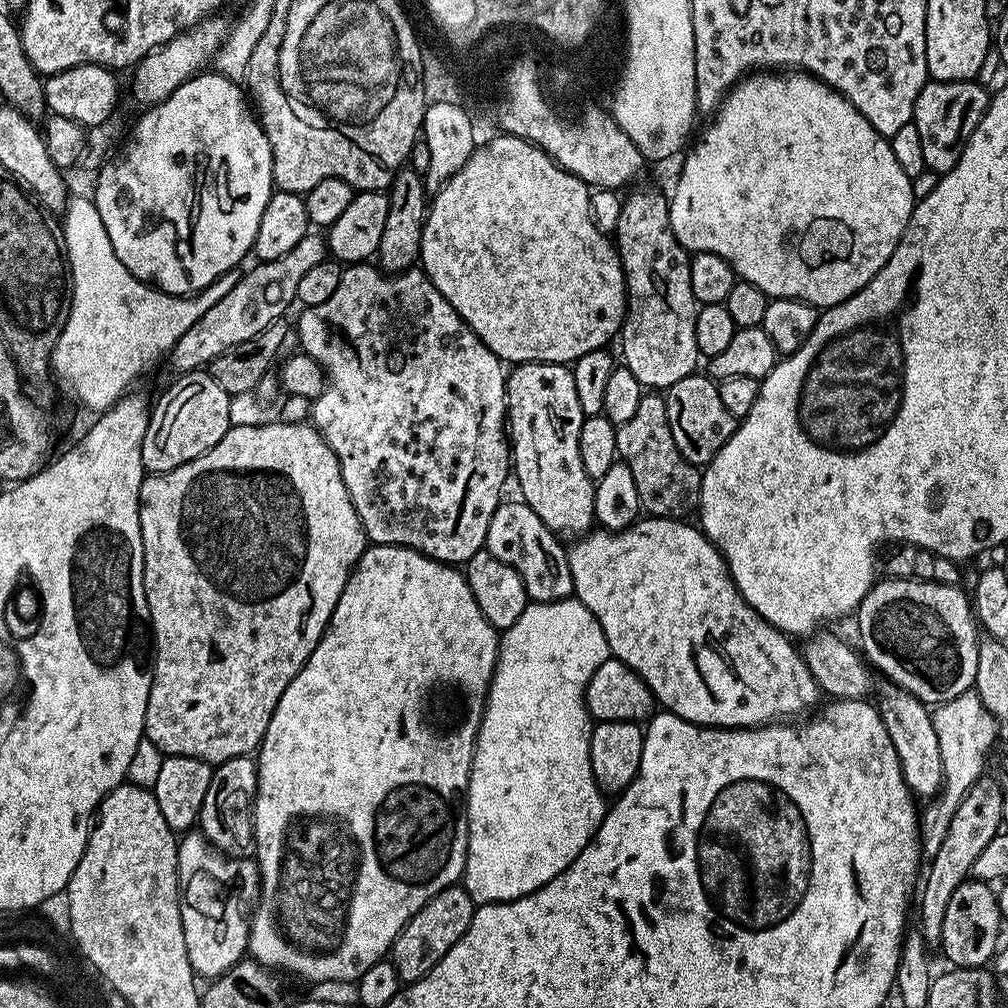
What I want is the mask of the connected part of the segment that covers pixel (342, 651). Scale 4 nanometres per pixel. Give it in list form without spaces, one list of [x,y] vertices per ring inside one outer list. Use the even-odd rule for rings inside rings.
[[[372,544],[372,545],[371,545],[371,546],[368,546],[368,547],[365,547],[365,549],[364,549],[364,553],[363,553],[363,554],[362,554],[362,558],[361,558],[361,559],[360,559],[360,560],[359,560],[359,562],[357,562],[357,563],[356,563],[356,566],[355,566],[355,568],[353,568],[353,569],[352,569],[352,571],[351,571],[351,572],[349,572],[349,574],[348,574],[348,581],[347,581],[347,582],[346,582],[346,586],[345,586],[345,587],[344,587],[344,589],[343,589],[343,590],[342,590],[342,598],[341,598],[341,599],[340,599],[340,601],[339,601],[339,602],[338,602],[338,606],[337,606],[337,607],[336,607],[336,609],[335,609],[335,610],[334,610],[334,614],[333,614],[333,615],[332,615],[332,621],[330,621],[330,622],[329,622],[329,624],[328,624],[328,629],[326,629],[326,631],[325,631],[325,632],[324,632],[324,637],[322,637],[322,639],[320,639],[320,641],[319,641],[319,642],[318,642],[318,646],[314,646],[314,650],[313,650],[313,651],[312,651],[312,653],[311,653],[311,654],[310,654],[310,658],[309,658],[309,659],[308,659],[308,661],[307,661],[307,662],[306,662],[306,663],[305,663],[305,664],[304,664],[304,668],[303,668],[303,670],[301,670],[301,671],[300,671],[300,672],[299,672],[299,674],[297,674],[297,676],[296,676],[296,677],[294,677],[294,679],[293,679],[293,680],[292,680],[292,681],[291,681],[291,682],[290,682],[290,686],[286,686],[286,694],[282,694],[282,698],[278,698],[278,706],[277,706],[277,707],[276,707],[276,709],[275,709],[275,710],[274,710],[274,714],[273,714],[273,715],[272,715],[272,717],[271,717],[271,718],[270,718],[270,726],[266,726],[266,734],[265,734],[265,735],[264,735],[264,740],[263,740],[263,742],[261,742],[261,744],[260,744],[260,746],[259,746],[259,749],[258,749],[258,759],[257,759],[257,760],[256,760],[256,769],[257,769],[257,770],[258,770],[258,786],[257,786],[257,787],[256,787],[256,802],[255,802],[255,805],[254,805],[254,823],[255,823],[255,826],[256,826],[256,846],[255,846],[255,849],[254,849],[254,859],[255,859],[255,862],[256,862],[256,864],[257,864],[257,866],[258,866],[258,867],[259,867],[259,868],[260,868],[260,895],[259,895],[259,899],[258,899],[258,900],[257,900],[257,902],[256,902],[256,904],[255,904],[255,911],[254,911],[254,912],[253,912],[253,913],[252,913],[252,919],[251,919],[251,924],[250,924],[250,926],[249,926],[249,940],[248,940],[248,949],[247,949],[247,951],[248,951],[248,952],[249,952],[249,953],[250,953],[250,956],[251,956],[251,959],[253,959],[253,960],[257,960],[257,961],[258,961],[258,962],[259,962],[259,964],[265,964],[265,966],[267,966],[267,968],[271,968],[271,969],[273,969],[273,970],[279,970],[279,971],[280,971],[280,972],[281,972],[281,973],[284,973],[284,972],[293,972],[293,974],[294,974],[294,975],[296,975],[296,976],[301,976],[301,978],[302,978],[302,979],[304,979],[304,980],[309,980],[309,982],[310,982],[310,983],[312,983],[312,984],[336,984],[336,983],[338,983],[338,982],[339,982],[339,980],[349,980],[349,982],[355,982],[355,981],[357,981],[357,980],[359,980],[359,978],[360,978],[360,976],[361,976],[361,975],[362,975],[362,974],[366,974],[366,970],[370,970],[370,966],[374,966],[374,962],[378,962],[378,961],[379,961],[379,960],[383,960],[383,959],[385,959],[385,957],[387,957],[387,956],[388,956],[388,955],[389,955],[389,952],[390,952],[390,949],[391,949],[391,947],[392,947],[392,943],[394,943],[394,941],[395,941],[395,940],[396,940],[396,939],[397,939],[397,938],[398,938],[398,934],[399,934],[399,933],[400,933],[400,931],[401,931],[401,930],[403,930],[403,928],[404,928],[404,927],[405,927],[405,926],[406,926],[406,922],[410,922],[410,918],[411,918],[411,917],[412,917],[412,916],[413,916],[413,915],[414,915],[414,914],[418,914],[418,910],[422,910],[422,906],[426,906],[426,902],[430,902],[430,898],[434,898],[434,897],[435,897],[435,896],[437,896],[437,894],[438,894],[438,893],[439,893],[439,892],[441,892],[441,891],[442,891],[442,890],[446,890],[446,889],[447,889],[447,888],[451,888],[451,887],[453,887],[453,885],[455,885],[455,884],[456,884],[456,883],[457,883],[457,881],[459,881],[459,880],[460,880],[460,879],[461,879],[461,877],[463,877],[463,875],[464,875],[464,863],[465,863],[465,862],[466,862],[466,854],[467,854],[467,853],[468,853],[468,818],[467,818],[467,815],[466,815],[466,793],[467,793],[467,791],[468,791],[468,779],[469,779],[469,778],[470,778],[470,774],[471,774],[471,773],[472,773],[472,759],[473,759],[473,758],[474,758],[474,754],[475,754],[475,753],[476,753],[476,735],[478,735],[478,733],[480,733],[480,723],[481,723],[481,722],[482,722],[482,718],[483,718],[483,717],[484,717],[484,707],[485,707],[485,706],[486,706],[486,702],[487,702],[487,701],[488,701],[488,688],[489,688],[489,687],[490,687],[490,686],[491,686],[491,685],[492,685],[492,675],[493,675],[493,674],[495,674],[495,673],[496,673],[496,658],[497,658],[497,656],[499,656],[499,654],[500,654],[500,636],[499,636],[499,635],[498,635],[498,632],[497,632],[497,629],[495,629],[495,628],[492,628],[492,627],[491,627],[491,626],[490,626],[490,622],[486,622],[486,618],[485,618],[485,617],[484,617],[484,615],[483,615],[483,614],[482,614],[482,610],[478,610],[478,602],[474,602],[474,598],[473,598],[473,597],[472,597],[472,591],[471,591],[471,590],[470,590],[470,586],[469,586],[469,585],[468,585],[468,578],[467,578],[467,575],[465,575],[465,573],[464,573],[464,572],[463,572],[463,571],[461,571],[461,569],[460,569],[460,568],[459,568],[459,567],[456,567],[456,566],[453,566],[453,565],[451,565],[451,564],[444,564],[444,563],[442,563],[442,561],[440,561],[440,560],[431,560],[431,558],[429,558],[429,556],[424,556],[424,555],[422,555],[422,554],[421,554],[421,553],[420,553],[420,552],[416,552],[416,551],[415,551],[415,550],[414,550],[414,549],[413,549],[413,548],[403,548],[403,547],[402,547],[402,545],[400,545],[400,544]]]

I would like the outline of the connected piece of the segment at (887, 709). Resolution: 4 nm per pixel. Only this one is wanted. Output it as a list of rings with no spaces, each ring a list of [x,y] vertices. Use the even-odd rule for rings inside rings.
[[[891,682],[883,686],[884,697],[881,698],[880,704],[878,703],[878,711],[886,726],[886,734],[890,734],[890,742],[894,742],[904,785],[909,788],[913,797],[935,797],[944,786],[944,770],[929,705]]]

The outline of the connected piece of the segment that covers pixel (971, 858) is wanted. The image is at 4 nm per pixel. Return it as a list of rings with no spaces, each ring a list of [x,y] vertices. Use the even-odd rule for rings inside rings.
[[[985,774],[974,782],[974,786],[970,786],[958,810],[954,810],[954,818],[950,818],[950,830],[946,830],[946,839],[942,841],[942,847],[939,848],[938,854],[930,857],[929,864],[932,865],[928,868],[928,881],[925,882],[924,893],[920,896],[921,925],[919,924],[918,928],[929,950],[941,947],[946,910],[950,906],[954,890],[958,890],[958,886],[969,879],[978,854],[986,850],[986,845],[999,834],[1004,823],[1000,781]]]

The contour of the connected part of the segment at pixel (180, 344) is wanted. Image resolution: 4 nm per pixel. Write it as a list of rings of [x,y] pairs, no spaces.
[[[309,234],[290,250],[290,254],[282,254],[282,258],[253,263],[253,268],[241,275],[238,286],[226,294],[212,309],[206,310],[182,338],[178,338],[176,345],[168,353],[167,363],[172,363],[173,373],[183,374],[194,372],[211,365],[214,358],[218,358],[227,348],[238,346],[254,334],[266,330],[270,322],[281,319],[291,304],[297,303],[298,282],[302,282],[302,274],[307,274],[318,262],[326,259],[326,240],[323,235]]]

